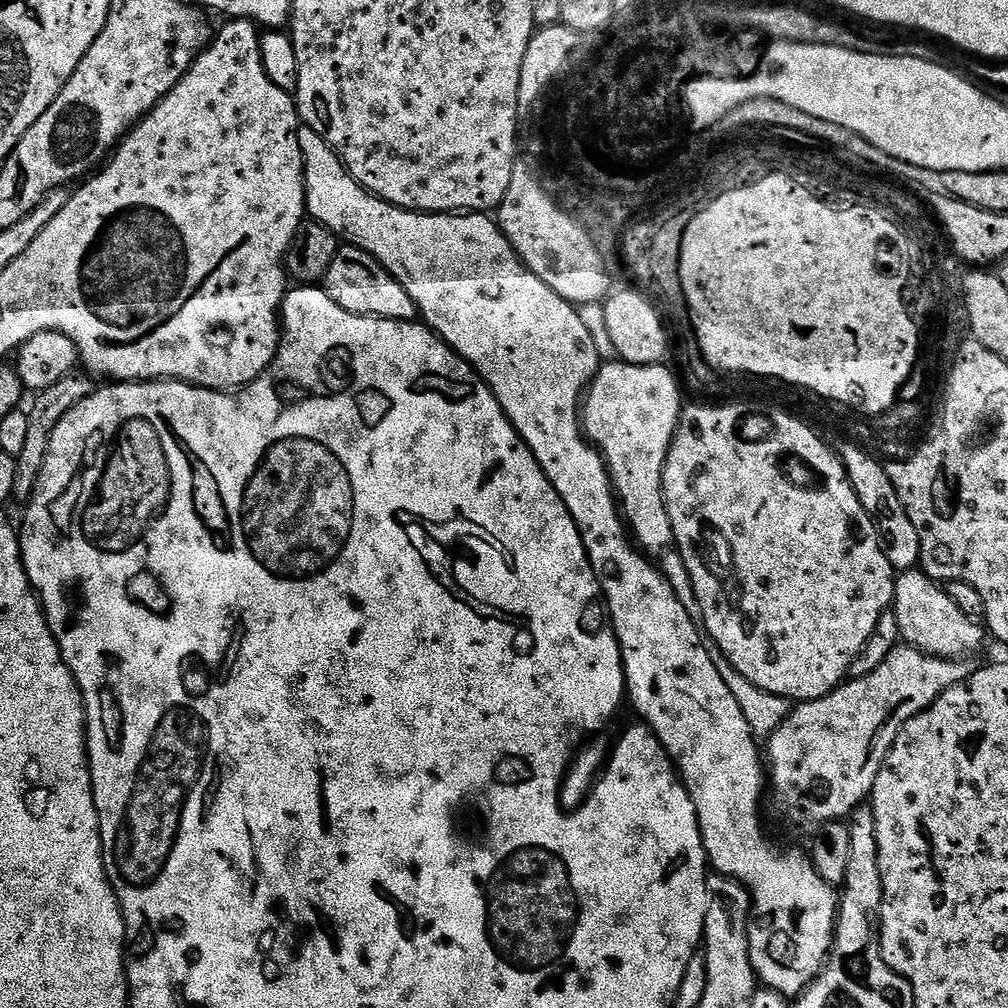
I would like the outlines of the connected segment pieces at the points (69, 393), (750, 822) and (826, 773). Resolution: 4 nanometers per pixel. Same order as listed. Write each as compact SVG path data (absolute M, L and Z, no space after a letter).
M77 370L66 374L66 378L62 378L59 382L54 382L54 386L46 386L46 390L35 393L33 400L36 401L33 402L32 408L27 409L30 427L26 433L26 443L22 454L16 457L18 479L14 482L14 497L17 501L27 502L32 499L32 491L36 488L40 471L46 462L50 438L54 434L58 422L62 422L62 418L66 414L70 414L70 410L74 410L74 406L78 406L78 402L90 398L97 388L97 381L87 371Z
M307 126L301 127L298 132L298 142L300 143L302 158L304 159L304 189L306 190L304 203L307 215L322 226L329 228L344 244L353 244L355 248L366 250L371 256L378 258L380 265L400 283L402 290L406 290L406 294L410 294L410 298L414 298L414 306L416 307L419 319L427 324L440 339L445 340L482 377L484 385L494 394L498 406L502 406L502 410L506 414L506 418L514 426L514 430L523 438L528 449L534 454L538 466L542 466L546 478L554 486L554 490L558 490L558 498L562 498L566 510L570 510L570 518L574 518L574 522L580 531L580 536L584 540L584 549L588 555L588 561L600 583L602 599L608 609L612 628L616 631L616 641L620 644L624 661L624 683L626 685L627 699L630 701L630 704L632 700L633 710L640 715L637 717L647 724L648 729L662 742L662 746L668 751L668 756L672 759L672 763L676 765L676 771L679 772L681 780L684 781L686 790L694 802L694 810L698 814L698 826L702 834L704 853L708 856L709 865L719 875L731 876L733 880L737 880L739 884L744 885L748 890L749 896L752 897L752 911L748 921L748 949L750 950L750 962L756 971L757 981L763 987L773 988L778 994L783 996L789 998L801 996L815 982L820 972L823 971L825 964L828 963L828 955L832 952L832 943L836 937L837 928L838 892L833 885L826 883L821 878L818 870L814 870L811 855L807 851L799 852L796 848L783 848L782 845L775 844L764 833L764 828L760 825L760 795L763 792L765 795L766 792L766 764L762 759L761 745L760 748L756 745L759 744L757 737L753 736L750 726L742 714L742 709L738 707L734 694L730 694L726 682L722 682L722 674L718 674L718 666L714 666L712 652L706 643L705 637L702 635L701 629L698 627L697 621L686 610L686 606L682 606L682 602L678 602L670 582L661 574L659 567L645 553L637 550L634 547L633 541L629 539L630 532L624 523L624 517L616 499L612 478L608 474L608 465L605 464L603 456L600 455L599 448L589 443L582 435L582 401L592 381L595 380L597 372L600 371L602 361L589 331L582 326L582 320L577 309L558 294L554 294L554 290L550 290L550 286L546 286L546 282L542 282L542 278L538 278L522 263L520 257L516 255L516 251L510 246L508 239L504 237L503 232L500 230L500 225L495 219L489 218L484 214L425 214L422 212L409 212L407 208L399 208L393 204L387 204L386 201L379 200L377 196L373 196L371 192L365 190L348 173L343 162L336 156L335 150L314 129Z
M911 646L896 648L866 678L849 679L830 694L817 700L797 703L791 714L766 740L766 764L770 769L770 796L776 816L784 824L811 834L823 824L851 817L871 797L872 787L884 765L889 750L894 746L902 726L938 699L950 686L958 686L976 673L977 661L972 658L945 660L942 656L928 656Z

